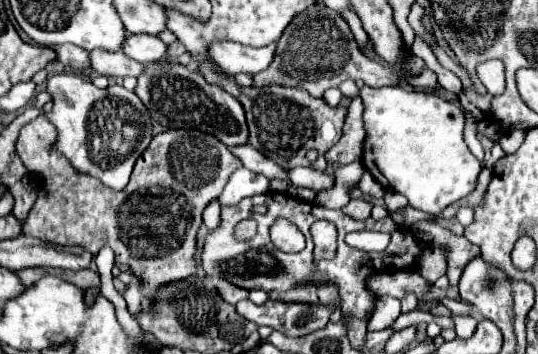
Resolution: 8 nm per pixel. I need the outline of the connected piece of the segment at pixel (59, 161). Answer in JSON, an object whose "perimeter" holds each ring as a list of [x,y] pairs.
{"perimeter":[[[40,114],[36,120],[32,120],[20,130],[16,146],[20,158],[24,160],[24,166],[34,168],[34,172],[40,172],[44,176],[44,188],[40,190],[34,208],[28,212],[28,218],[22,226],[22,234],[62,246],[78,244],[90,250],[94,256],[102,246],[110,246],[116,254],[116,262],[130,268],[130,272],[142,282],[142,294],[146,296],[154,312],[154,296],[160,288],[186,280],[196,272],[194,252],[196,232],[202,222],[202,210],[208,202],[216,200],[222,194],[230,174],[242,166],[240,160],[236,160],[236,156],[232,156],[228,148],[210,134],[202,134],[198,130],[168,130],[164,134],[154,136],[152,144],[140,154],[140,158],[134,164],[128,186],[124,190],[112,190],[94,176],[78,172],[66,160],[66,156],[62,156],[54,148],[56,138],[58,132],[56,128],[52,128],[52,122],[44,114]]]}

